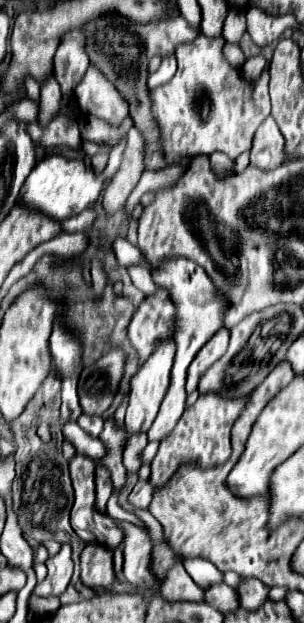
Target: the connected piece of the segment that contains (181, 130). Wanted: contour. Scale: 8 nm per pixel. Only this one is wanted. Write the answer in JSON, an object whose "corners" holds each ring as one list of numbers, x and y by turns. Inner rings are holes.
{"corners":[[200,34,194,42,180,44,176,48,176,58,178,58,176,76,168,84,154,88,156,94,150,94,152,114,158,126,158,134,160,134,158,138,162,144,163,159,167,164,178,163,190,155,212,154,216,150,228,154,230,158,236,158,244,150,250,150,254,132,272,110,270,94,268,94,268,72,264,70,260,80,256,80,254,84,244,82,240,78,240,72,224,60,222,46,224,46,224,38,208,38,204,34],[188,80,194,86,190,94,184,94,184,84,188,84]]}

